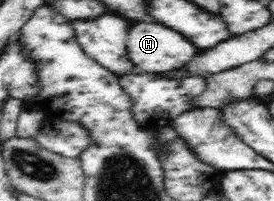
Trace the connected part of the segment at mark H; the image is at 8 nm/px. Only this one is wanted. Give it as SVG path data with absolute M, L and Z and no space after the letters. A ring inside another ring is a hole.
M142 22L142 24L134 24L128 32L128 56L144 72L164 74L164 72L180 70L192 60L194 54L196 54L196 48L188 38L184 38L180 32L174 32L172 28L166 28L162 24Z

